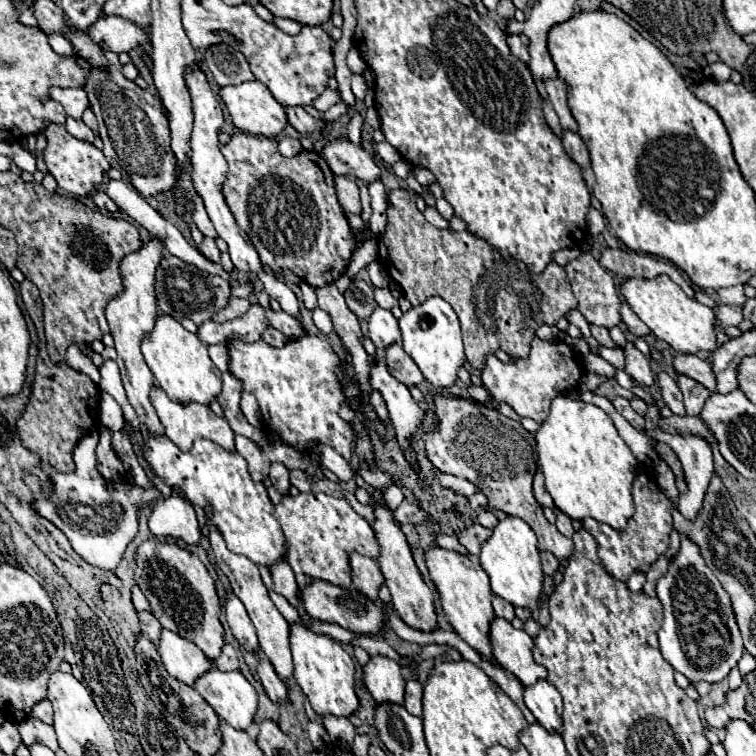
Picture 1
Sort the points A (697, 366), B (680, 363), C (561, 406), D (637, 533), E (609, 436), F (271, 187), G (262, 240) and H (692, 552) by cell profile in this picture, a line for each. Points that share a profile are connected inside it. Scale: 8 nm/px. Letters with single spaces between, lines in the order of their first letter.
A B
C E
D
F G
H

